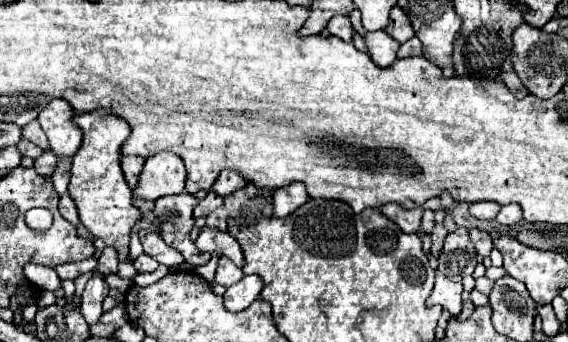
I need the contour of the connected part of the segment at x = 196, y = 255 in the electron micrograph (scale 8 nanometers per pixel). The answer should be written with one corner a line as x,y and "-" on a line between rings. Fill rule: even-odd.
176,194
176,196
168,196
168,198
160,198
156,200
156,208
154,214
160,218
160,230
162,230
162,240
172,246
174,250
178,250
184,260
192,266
202,266
210,260
210,254
200,252
196,248
196,244
190,240
190,230
194,226
194,208
196,208
198,200
188,194

